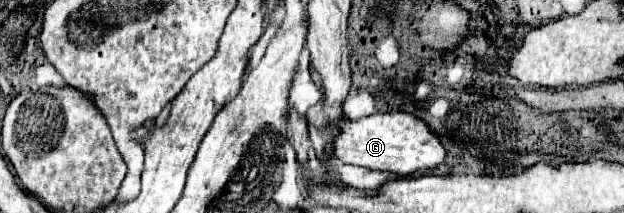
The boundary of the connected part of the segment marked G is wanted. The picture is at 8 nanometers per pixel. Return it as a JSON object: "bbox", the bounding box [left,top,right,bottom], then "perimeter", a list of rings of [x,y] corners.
{"bbox":[332,112,446,176],"perimeter":[[[386,112],[372,114],[360,120],[338,120],[336,128],[340,130],[334,138],[332,158],[342,164],[362,166],[370,170],[394,172],[400,176],[408,176],[420,170],[436,168],[444,162],[446,152],[438,138],[428,130],[424,122],[406,112]]]}

